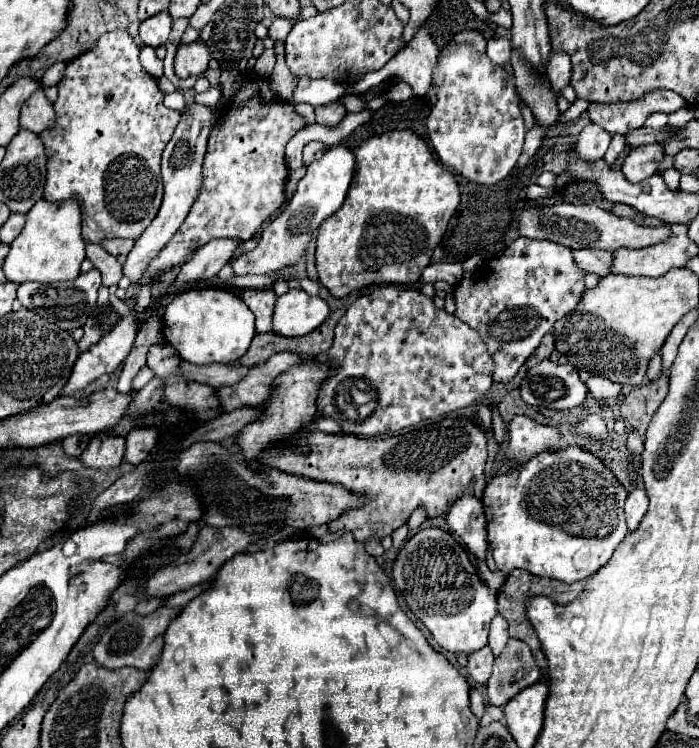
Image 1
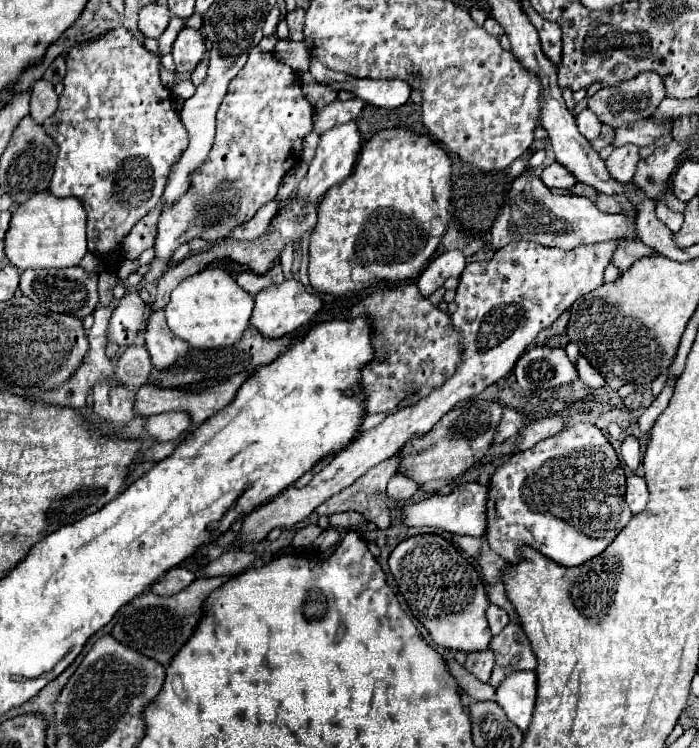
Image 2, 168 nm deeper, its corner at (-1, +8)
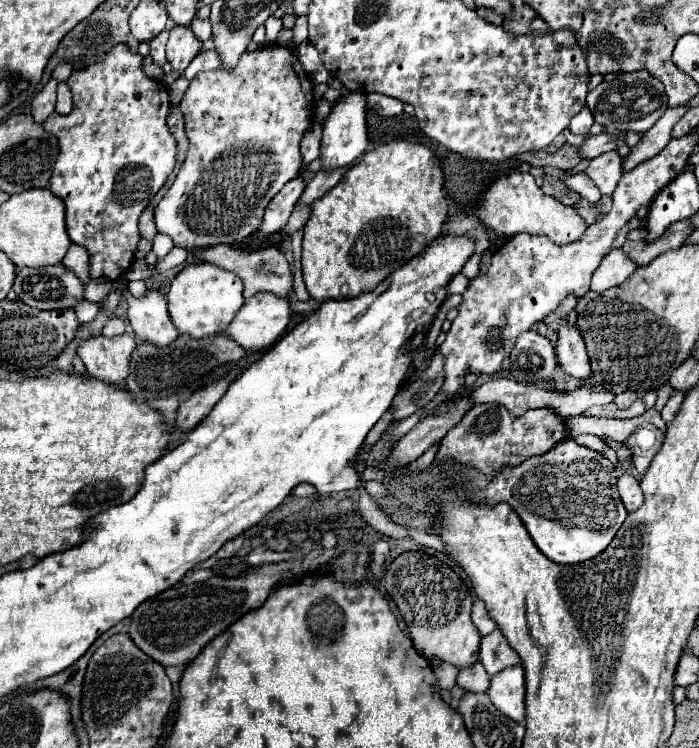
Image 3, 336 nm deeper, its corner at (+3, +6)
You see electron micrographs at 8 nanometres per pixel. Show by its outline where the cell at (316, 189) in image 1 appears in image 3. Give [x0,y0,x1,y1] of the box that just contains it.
[320,92,368,172]

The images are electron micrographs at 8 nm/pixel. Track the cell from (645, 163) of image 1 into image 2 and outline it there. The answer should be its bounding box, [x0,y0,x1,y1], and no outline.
[604,144,640,182]

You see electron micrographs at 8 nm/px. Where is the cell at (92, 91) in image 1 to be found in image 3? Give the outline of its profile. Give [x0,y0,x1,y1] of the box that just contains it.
[42,44,176,280]

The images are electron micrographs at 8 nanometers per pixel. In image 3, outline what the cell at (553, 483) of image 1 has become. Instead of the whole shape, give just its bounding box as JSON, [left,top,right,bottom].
[486,438,628,564]

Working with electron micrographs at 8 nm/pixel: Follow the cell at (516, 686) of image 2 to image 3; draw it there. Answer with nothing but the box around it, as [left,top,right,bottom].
[488,668,524,722]

